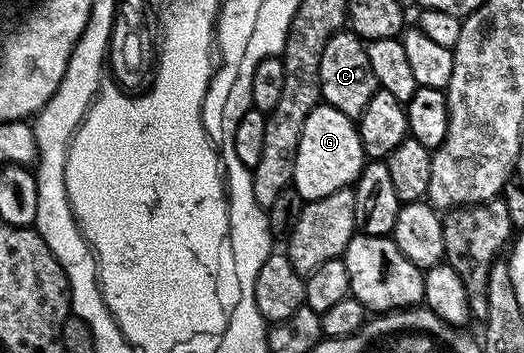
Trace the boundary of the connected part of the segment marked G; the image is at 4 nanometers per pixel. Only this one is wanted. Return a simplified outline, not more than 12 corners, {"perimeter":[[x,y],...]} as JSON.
{"perimeter":[[319,103],[303,123],[292,188],[302,202],[356,182],[354,118]]}

